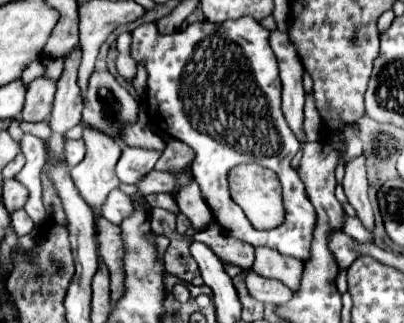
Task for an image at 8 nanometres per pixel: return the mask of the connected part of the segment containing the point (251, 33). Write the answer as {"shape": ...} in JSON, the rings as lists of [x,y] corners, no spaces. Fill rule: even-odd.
{"shape":[[[243,18],[243,20],[227,20],[219,26],[211,26],[211,22],[193,22],[185,30],[175,34],[161,34],[155,22],[139,24],[131,32],[131,56],[135,62],[141,62],[147,70],[147,108],[151,120],[173,138],[189,144],[195,150],[193,160],[193,174],[195,182],[201,188],[205,204],[211,208],[215,220],[237,240],[243,240],[255,248],[267,246],[277,248],[283,256],[295,256],[301,262],[309,260],[311,240],[315,230],[315,208],[307,200],[303,182],[299,174],[291,168],[291,160],[301,148],[295,140],[293,132],[287,128],[287,122],[279,108],[281,96],[281,80],[275,54],[271,52],[269,44],[269,30],[265,30],[257,20]],[[257,162],[265,168],[271,168],[279,174],[279,182],[283,190],[283,208],[285,220],[281,226],[273,230],[255,230],[251,222],[245,218],[243,210],[231,200],[227,174],[233,166]]]}

